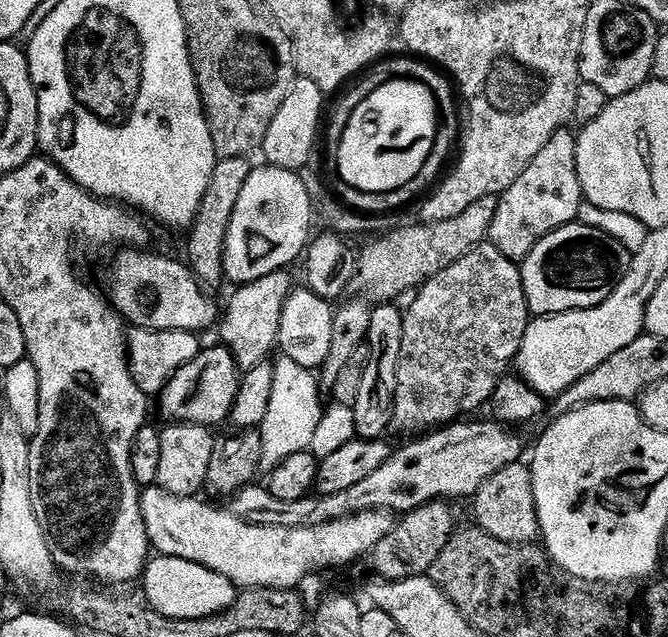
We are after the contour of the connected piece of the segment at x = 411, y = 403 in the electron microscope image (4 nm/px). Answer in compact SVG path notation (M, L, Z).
M491 242L479 244L470 254L458 258L454 266L446 266L442 274L434 274L426 283L421 284L418 291L411 297L412 305L404 312L404 325L402 326L402 358L398 358L398 390L394 398L394 414L392 415L392 428L400 432L416 432L412 434L427 434L435 429L455 424L461 418L471 417L480 407L491 401L498 382L509 375L510 369L515 365L516 355L522 346L522 338L528 329L530 313L526 294L524 293L524 274L521 265L515 260L506 258Z

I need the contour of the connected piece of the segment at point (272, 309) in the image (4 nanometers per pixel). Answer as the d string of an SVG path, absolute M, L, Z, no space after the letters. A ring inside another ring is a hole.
M291 271L266 274L266 278L258 278L258 282L239 285L236 293L225 303L222 315L218 321L220 328L219 343L228 348L236 360L237 369L247 370L258 366L269 359L277 347L280 338L280 323L282 322L282 306L286 298L294 291Z

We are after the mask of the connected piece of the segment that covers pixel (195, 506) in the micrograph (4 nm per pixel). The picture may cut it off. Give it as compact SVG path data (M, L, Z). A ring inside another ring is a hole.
M153 486L143 489L140 493L140 513L142 514L142 522L146 526L146 534L148 535L148 543L161 556L173 556L174 558L186 558L190 562L198 562L202 566L206 566L210 570L214 570L218 574L222 574L232 584L245 588L290 588L295 589L299 580L307 578L311 572L324 572L327 568L344 568L347 564L355 562L359 556L375 553L378 542L382 542L382 538L386 538L386 534L390 534L394 520L387 512L355 512L352 516L343 516L337 520L331 520L325 524L318 526L308 526L306 528L283 528L282 526L254 526L242 522L242 518L238 518L230 510L224 512L220 508L215 508L212 504L200 500L196 496L175 496L166 490L162 490L159 486Z

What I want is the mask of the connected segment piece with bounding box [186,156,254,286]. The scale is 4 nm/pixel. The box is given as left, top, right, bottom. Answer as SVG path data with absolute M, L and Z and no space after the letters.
M248 156L217 159L214 174L210 178L210 186L206 186L206 194L202 198L200 208L196 211L196 221L192 224L188 236L188 257L186 263L195 274L196 280L205 286L225 283L224 250L226 248L226 230L230 226L230 218L234 214L234 206L238 206L238 194L242 194L242 186L246 186L246 178L250 178L254 167Z

